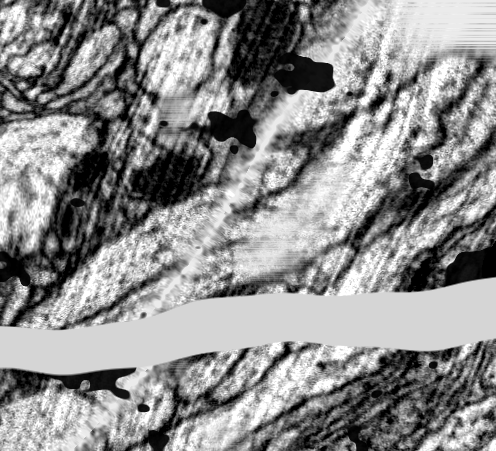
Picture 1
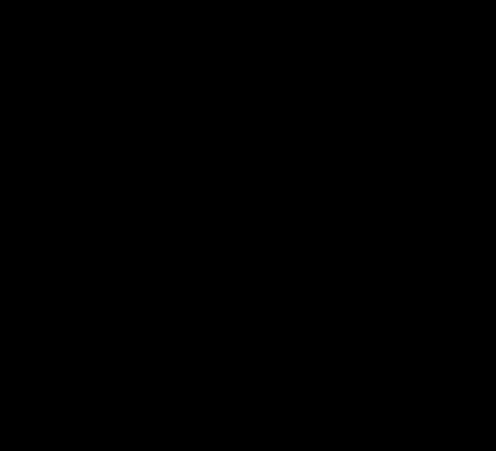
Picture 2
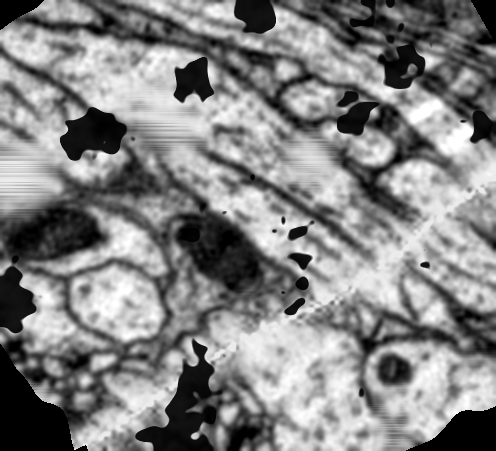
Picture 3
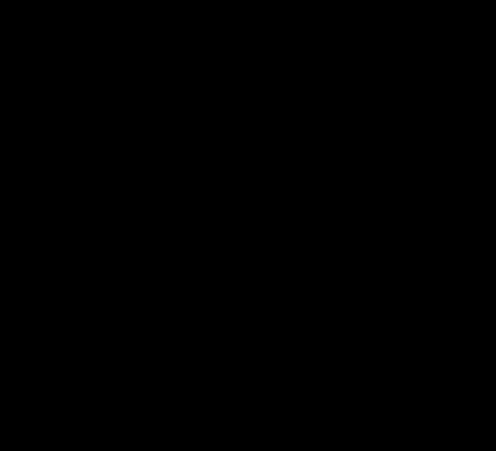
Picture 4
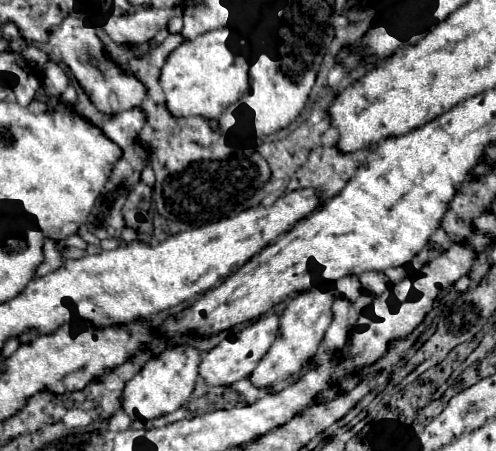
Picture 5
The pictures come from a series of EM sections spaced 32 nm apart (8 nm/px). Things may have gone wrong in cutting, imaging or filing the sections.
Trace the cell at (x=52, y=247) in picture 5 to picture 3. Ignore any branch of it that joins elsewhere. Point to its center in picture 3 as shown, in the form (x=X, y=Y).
(x=390, y=326)

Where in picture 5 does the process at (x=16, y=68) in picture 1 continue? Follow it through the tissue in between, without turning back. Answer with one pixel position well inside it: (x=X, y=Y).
(x=77, y=43)

